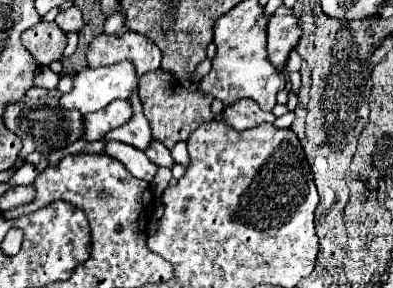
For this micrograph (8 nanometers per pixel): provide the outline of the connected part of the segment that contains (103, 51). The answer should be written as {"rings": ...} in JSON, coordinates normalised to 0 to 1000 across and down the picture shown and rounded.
{"rings":[[[338,108],[303,128],[260,115],[226,156],[226,184],[221,184],[226,233],[288,226],[313,205],[338,212],[349,253],[369,260],[374,247],[405,240],[410,170],[377,128]]]}

